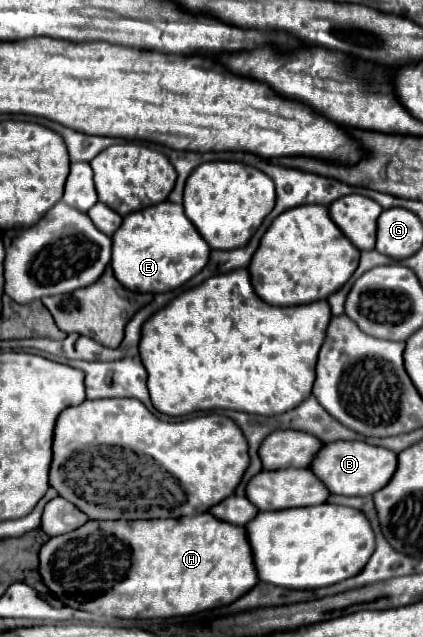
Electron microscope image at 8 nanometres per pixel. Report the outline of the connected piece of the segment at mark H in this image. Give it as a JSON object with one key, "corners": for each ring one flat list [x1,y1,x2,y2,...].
{"corners":[[210,512,194,518,104,522,88,520,82,528,50,538,40,550,40,574,60,600,74,600,74,608,112,618,174,618,228,606,260,580,254,572,246,528,222,522]]}

